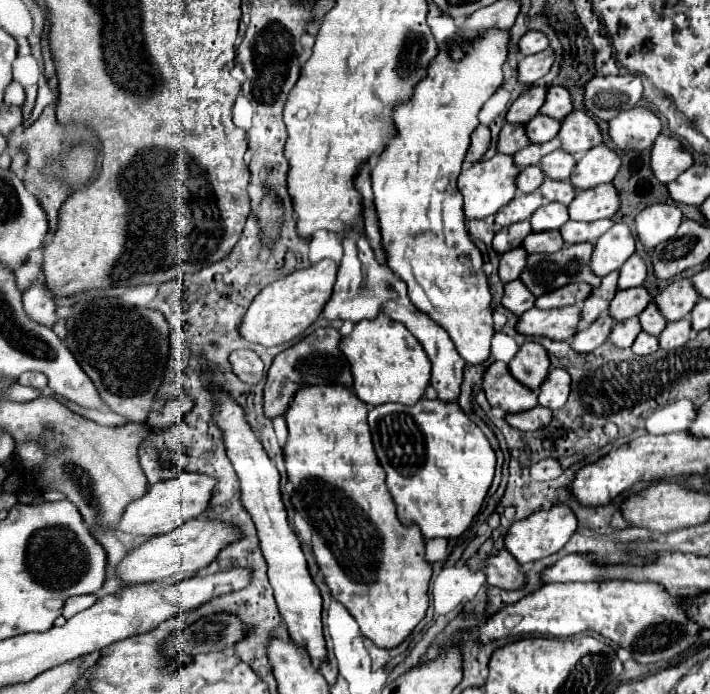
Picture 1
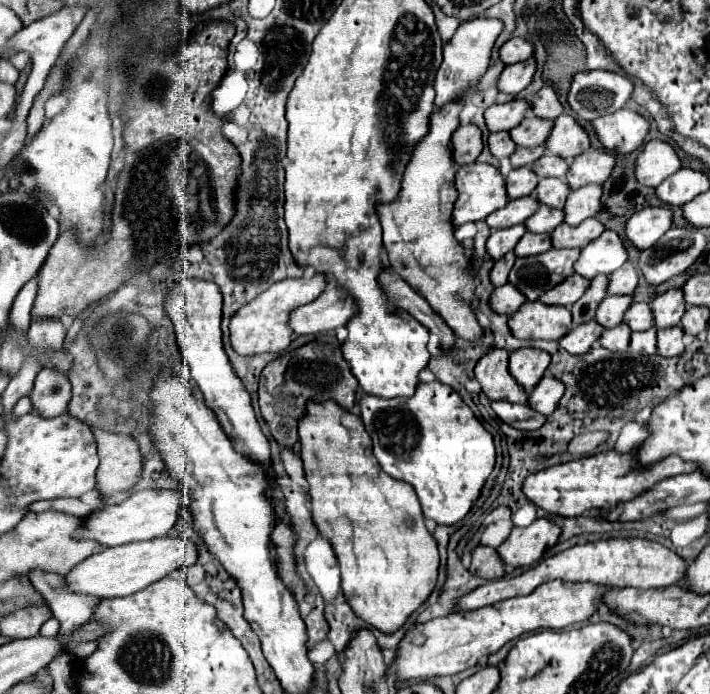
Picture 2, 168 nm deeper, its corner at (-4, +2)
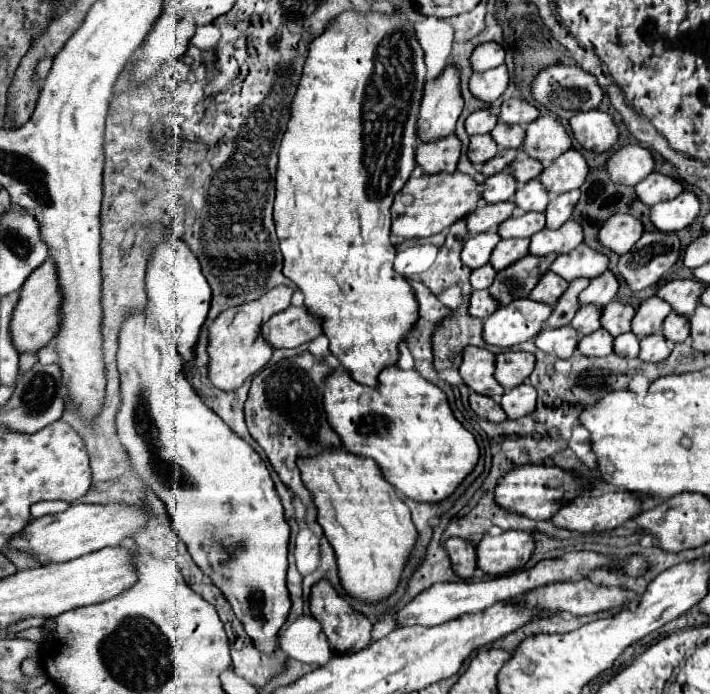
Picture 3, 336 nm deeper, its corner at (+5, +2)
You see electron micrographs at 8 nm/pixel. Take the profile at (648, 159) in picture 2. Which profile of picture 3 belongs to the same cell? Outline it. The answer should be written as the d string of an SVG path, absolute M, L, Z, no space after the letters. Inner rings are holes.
M629 144L611 154L605 164L605 170L609 172L609 178L615 184L635 186L653 172L653 166L655 162L649 150L639 144Z

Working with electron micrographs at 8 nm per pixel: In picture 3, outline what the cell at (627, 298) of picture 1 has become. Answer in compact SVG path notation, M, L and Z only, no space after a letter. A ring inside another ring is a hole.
M581 306L577 310L577 316L571 320L571 326L577 330L579 336L585 336L585 334L591 334L601 328L599 318L601 318L599 306Z

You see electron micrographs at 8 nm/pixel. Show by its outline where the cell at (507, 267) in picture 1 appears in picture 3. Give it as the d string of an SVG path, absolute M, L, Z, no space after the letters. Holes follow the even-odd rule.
M485 264L485 266L471 272L471 286L473 286L473 290L485 290L493 284L493 278L495 278L493 266Z

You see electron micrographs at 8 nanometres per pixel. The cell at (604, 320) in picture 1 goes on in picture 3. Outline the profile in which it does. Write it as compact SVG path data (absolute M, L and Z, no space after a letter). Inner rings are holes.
M565 326L565 328L543 328L543 332L539 332L533 340L533 344L547 352L547 354L553 354L557 358L571 358L573 350L577 348L579 344L579 334L571 328L571 326Z

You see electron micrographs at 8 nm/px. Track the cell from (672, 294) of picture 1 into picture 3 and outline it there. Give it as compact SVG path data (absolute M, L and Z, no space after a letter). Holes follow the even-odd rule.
M657 296L647 298L645 302L641 302L641 306L637 308L637 312L635 312L633 320L631 320L631 332L637 338L661 332L663 320L665 320L665 316L669 312L671 312L671 306L665 300L657 298Z

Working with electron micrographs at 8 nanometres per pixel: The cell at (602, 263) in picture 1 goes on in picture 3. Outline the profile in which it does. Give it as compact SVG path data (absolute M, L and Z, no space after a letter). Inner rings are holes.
M579 244L569 254L557 256L555 262L549 266L549 270L571 282L575 278L595 278L603 274L607 266L609 266L609 258L605 254L591 250L585 244Z

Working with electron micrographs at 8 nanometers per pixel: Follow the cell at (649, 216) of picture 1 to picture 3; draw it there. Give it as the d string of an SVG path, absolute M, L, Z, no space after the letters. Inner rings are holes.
M613 214L601 226L597 240L603 248L609 248L617 254L625 254L633 248L633 244L641 238L643 226L635 216L629 214Z

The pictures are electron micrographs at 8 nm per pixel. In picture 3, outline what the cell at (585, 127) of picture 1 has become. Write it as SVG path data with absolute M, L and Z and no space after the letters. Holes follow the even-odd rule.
M539 116L527 126L525 140L521 150L527 152L531 158L549 164L557 160L563 152L571 148L571 138L565 128L551 116Z

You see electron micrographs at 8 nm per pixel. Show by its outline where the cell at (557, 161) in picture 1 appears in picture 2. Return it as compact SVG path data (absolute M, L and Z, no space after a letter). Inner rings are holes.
M544 154L540 160L536 160L534 164L534 172L538 174L538 178L546 178L546 176L556 176L556 178L564 178L566 172L568 172L568 162L562 160L560 156L554 156L554 154Z

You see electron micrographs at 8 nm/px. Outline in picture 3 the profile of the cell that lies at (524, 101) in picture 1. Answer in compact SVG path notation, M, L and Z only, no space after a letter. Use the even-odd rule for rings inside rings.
M487 108L485 110L477 110L473 112L467 120L465 120L465 132L469 136L473 134L489 134L497 124L497 116L491 114Z

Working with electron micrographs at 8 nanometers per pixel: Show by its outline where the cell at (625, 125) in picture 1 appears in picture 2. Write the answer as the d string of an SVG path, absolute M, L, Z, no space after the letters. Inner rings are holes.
M622 108L614 114L602 116L592 122L600 142L608 152L628 154L638 150L644 144L644 138L650 130L650 122L628 108Z

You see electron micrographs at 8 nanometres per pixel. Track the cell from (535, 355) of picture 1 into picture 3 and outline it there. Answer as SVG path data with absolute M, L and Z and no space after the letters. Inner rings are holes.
M501 352L495 356L495 378L505 388L511 390L523 384L535 368L535 356L529 352Z

